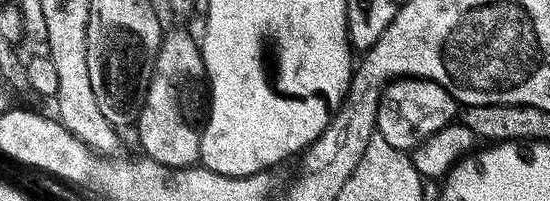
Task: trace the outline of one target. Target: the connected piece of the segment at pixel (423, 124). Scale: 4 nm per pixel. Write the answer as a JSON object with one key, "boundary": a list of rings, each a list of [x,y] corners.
{"boundary":[[[396,78],[379,97],[380,109],[376,115],[376,132],[379,139],[390,142],[390,146],[411,150],[435,132],[453,123],[452,116],[458,102],[444,87],[433,80],[419,78]]]}

